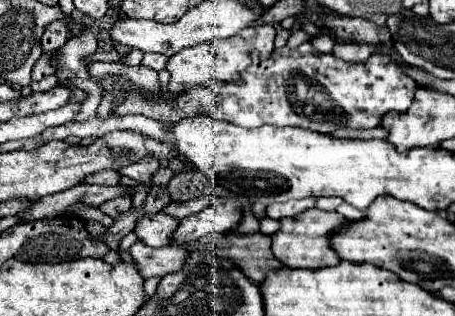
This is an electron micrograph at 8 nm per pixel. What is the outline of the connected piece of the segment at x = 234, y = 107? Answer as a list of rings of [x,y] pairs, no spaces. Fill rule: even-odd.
[[[310,42],[296,49],[287,46],[276,49],[264,62],[256,62],[242,72],[244,84],[212,82],[184,92],[172,104],[158,100],[154,108],[138,92],[130,94],[114,114],[146,114],[154,118],[186,118],[194,114],[210,114],[240,126],[298,126],[316,132],[332,132],[336,126],[350,128],[376,128],[380,116],[390,110],[406,112],[416,90],[416,82],[402,74],[402,70],[382,54],[372,54],[366,62],[354,64],[340,60],[332,54],[316,52]],[[294,82],[304,82],[308,88],[292,88]],[[290,84],[290,86],[286,86]],[[324,86],[324,88],[320,88]]]

